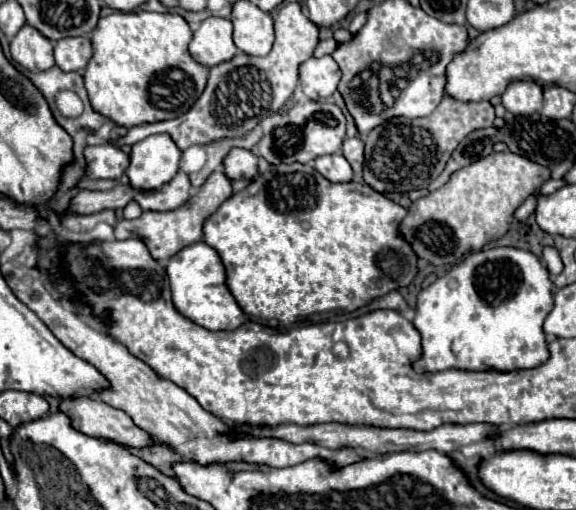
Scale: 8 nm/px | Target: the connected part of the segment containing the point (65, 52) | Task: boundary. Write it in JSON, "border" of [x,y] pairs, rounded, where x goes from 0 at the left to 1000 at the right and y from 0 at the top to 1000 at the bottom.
{"border":[[[115,73],[94,84],[94,116],[108,139],[139,139],[160,112],[160,84],[153,73]]]}

